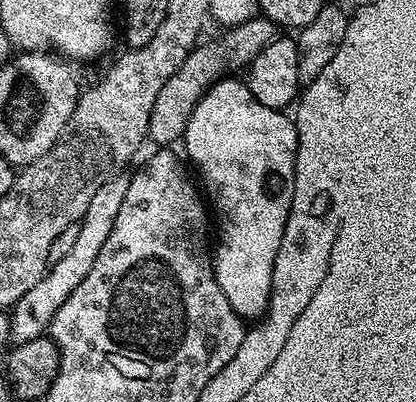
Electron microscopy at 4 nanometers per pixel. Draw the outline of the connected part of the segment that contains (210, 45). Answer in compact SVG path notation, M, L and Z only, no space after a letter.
M254 17L220 33L222 35L218 39L206 38L198 42L183 65L160 89L148 121L147 137L151 143L155 143L154 146L171 147L175 142L178 144L184 138L191 113L202 96L208 93L213 84L237 73L240 67L241 70L248 68L253 59L259 57L259 53L263 53L263 49L267 49L267 45L271 45L279 37L279 28L270 19Z

